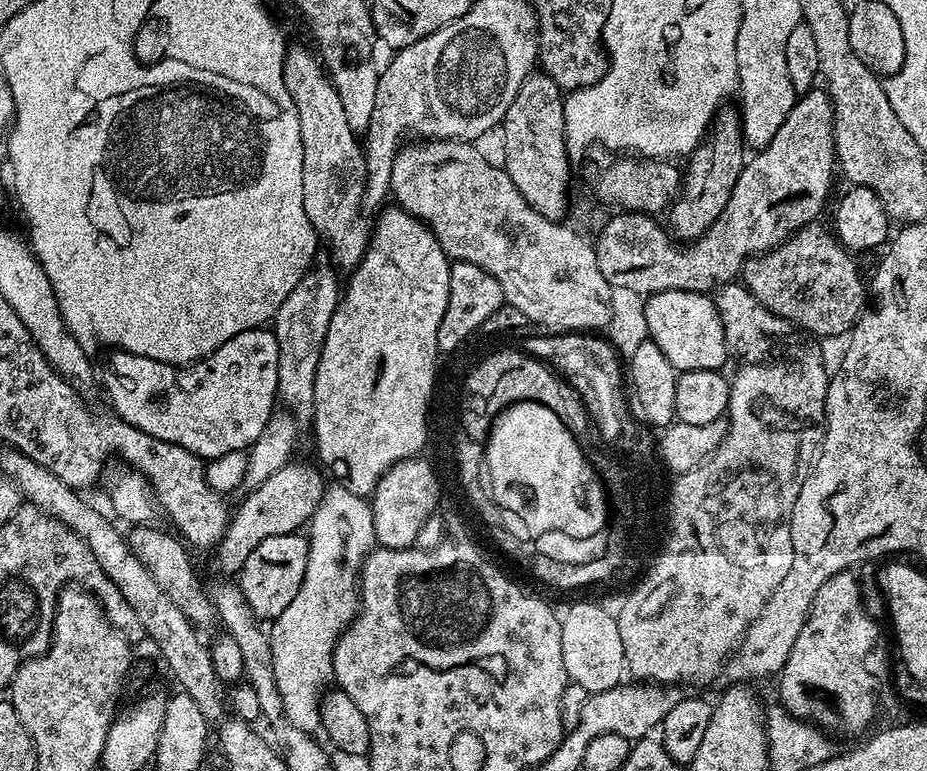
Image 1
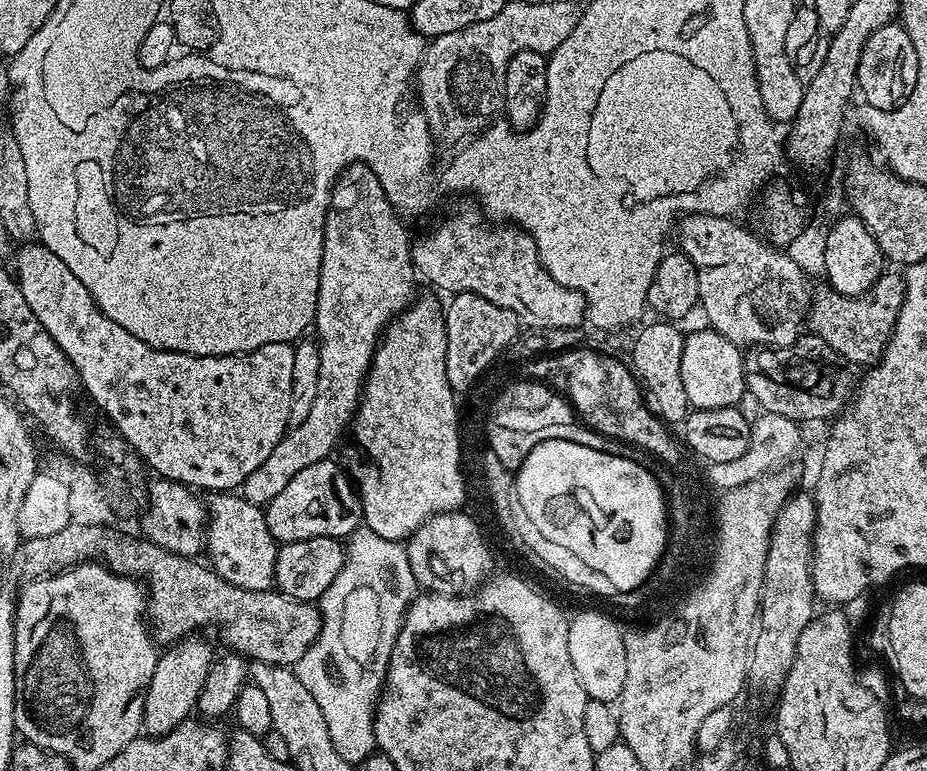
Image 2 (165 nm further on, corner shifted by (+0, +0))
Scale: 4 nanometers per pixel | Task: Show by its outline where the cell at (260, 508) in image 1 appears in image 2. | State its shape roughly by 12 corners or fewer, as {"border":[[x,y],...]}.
{"border":[[332,458],[306,466],[264,508],[277,542],[348,538],[360,493]]}

